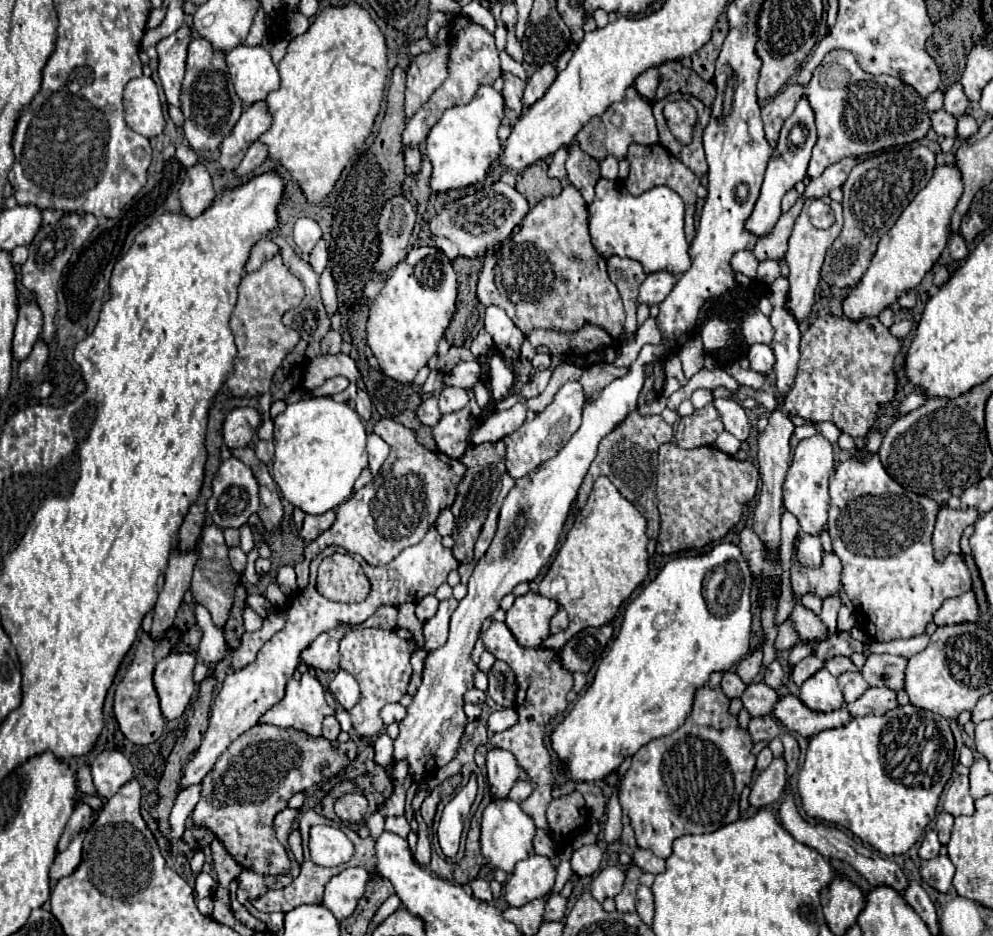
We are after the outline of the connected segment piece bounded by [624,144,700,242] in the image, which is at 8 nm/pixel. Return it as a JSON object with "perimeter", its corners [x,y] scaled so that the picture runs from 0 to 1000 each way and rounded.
{"perimeter":[[[634,154],[630,171],[634,173],[634,186],[628,194],[630,203],[638,209],[649,207],[651,203],[667,197],[667,199],[675,199],[679,205],[685,207],[685,212],[691,218],[691,256],[697,259],[699,256],[699,226],[701,226],[701,201],[705,197],[705,192],[683,171],[679,169],[667,154],[657,154],[657,156],[647,156],[647,154]]]}

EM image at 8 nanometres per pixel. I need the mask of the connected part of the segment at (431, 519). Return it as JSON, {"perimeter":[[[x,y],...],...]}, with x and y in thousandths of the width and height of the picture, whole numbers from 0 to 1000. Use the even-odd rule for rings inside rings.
{"perimeter":[[[385,447],[377,453],[377,462],[393,474],[393,485],[373,517],[356,526],[338,545],[338,558],[324,568],[318,577],[306,585],[306,598],[298,603],[298,615],[302,630],[308,628],[310,605],[318,592],[330,583],[344,583],[352,592],[363,592],[375,605],[387,605],[397,598],[407,585],[421,581],[427,571],[437,562],[443,545],[453,543],[461,517],[467,511],[469,498],[445,483],[435,483],[419,470],[419,462],[393,447]],[[385,573],[389,581],[385,581]]]}

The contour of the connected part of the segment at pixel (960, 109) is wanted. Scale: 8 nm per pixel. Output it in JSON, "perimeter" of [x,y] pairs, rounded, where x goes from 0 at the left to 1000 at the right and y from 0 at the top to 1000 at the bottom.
{"perimeter":[[[967,88],[959,90],[959,92],[953,96],[953,103],[951,103],[951,118],[957,120],[957,122],[961,122],[961,124],[965,126],[965,124],[973,122],[975,113],[977,113],[977,109],[975,109],[971,96],[969,96],[969,90],[967,90]]]}

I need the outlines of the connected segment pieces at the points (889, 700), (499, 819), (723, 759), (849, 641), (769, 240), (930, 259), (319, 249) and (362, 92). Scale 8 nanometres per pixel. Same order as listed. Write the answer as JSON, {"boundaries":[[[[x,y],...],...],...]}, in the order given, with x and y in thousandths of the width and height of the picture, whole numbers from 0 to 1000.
{"boundaries":[[[[874,735],[864,748],[852,750],[852,756],[858,765],[874,765],[874,763],[890,763],[896,756],[902,756],[902,739],[894,735]]],[[[514,853],[495,855],[487,863],[485,880],[483,880],[483,906],[485,906],[485,915],[489,919],[489,925],[493,929],[504,927],[510,934],[516,934],[520,921],[534,915],[538,891],[540,891],[538,876],[524,863],[524,857],[518,857]]],[[[707,733],[701,739],[697,761],[691,771],[677,784],[657,791],[647,797],[636,812],[634,823],[624,835],[624,861],[626,868],[634,872],[634,880],[640,889],[642,904],[657,908],[665,917],[673,917],[677,910],[677,900],[689,891],[711,891],[719,889],[739,876],[743,876],[743,855],[751,838],[755,838],[761,808],[757,808],[757,791],[753,780],[745,780],[741,765],[733,761],[735,748],[725,735]]],[[[842,675],[840,679],[836,679],[834,684],[830,684],[822,692],[820,701],[824,701],[826,705],[832,707],[832,705],[836,705],[840,701],[858,701],[860,697],[868,697],[868,692],[870,692],[870,688],[864,686],[864,684],[860,684],[856,679],[856,675]]],[[[804,212],[802,218],[785,231],[785,235],[781,237],[779,246],[771,252],[767,252],[761,263],[759,263],[759,274],[763,278],[790,278],[792,276],[792,267],[794,267],[794,254],[796,254],[796,248],[798,248],[798,241],[800,241],[800,235],[804,233],[806,224],[810,220],[810,214]]],[[[949,175],[941,179],[933,201],[926,203],[914,222],[906,229],[902,239],[886,254],[884,267],[864,306],[858,308],[850,321],[850,338],[866,342],[868,338],[884,338],[892,327],[898,327],[908,312],[914,312],[926,303],[931,293],[947,276],[957,244],[957,231],[969,209],[969,186],[963,175]]],[[[322,256],[322,259],[316,263],[316,267],[312,269],[310,282],[312,282],[320,293],[324,293],[324,288],[328,286],[328,280],[330,280],[330,265],[328,265],[328,259]]],[[[350,2],[346,6],[328,6],[304,38],[292,43],[288,60],[280,68],[282,94],[272,98],[268,105],[276,128],[272,139],[262,145],[262,152],[270,154],[272,169],[282,171],[312,216],[322,216],[334,205],[346,177],[371,147],[385,115],[391,81],[389,66],[387,36],[375,21],[373,13],[359,2]]]]}

